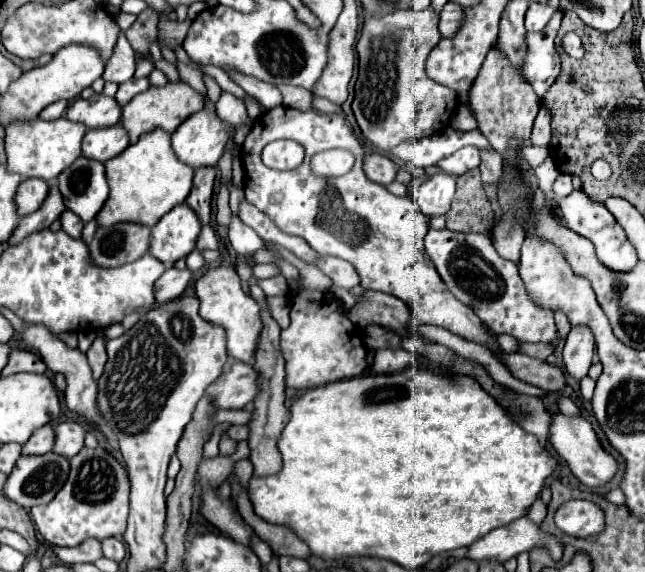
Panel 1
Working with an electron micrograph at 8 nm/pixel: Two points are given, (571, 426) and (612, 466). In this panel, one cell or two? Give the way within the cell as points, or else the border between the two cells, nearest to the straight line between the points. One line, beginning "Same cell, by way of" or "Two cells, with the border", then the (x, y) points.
Same cell, by way of (573, 441)

